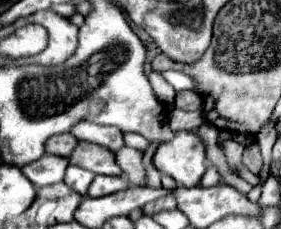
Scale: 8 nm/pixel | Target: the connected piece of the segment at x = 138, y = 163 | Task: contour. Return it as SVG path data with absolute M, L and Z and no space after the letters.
M122 146L116 152L116 164L122 168L130 186L146 186L146 168L142 164L142 152Z

